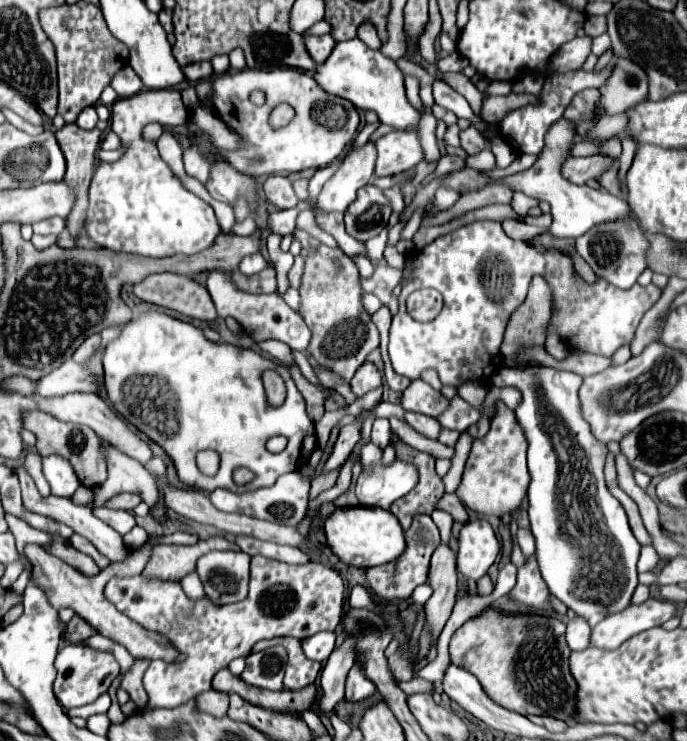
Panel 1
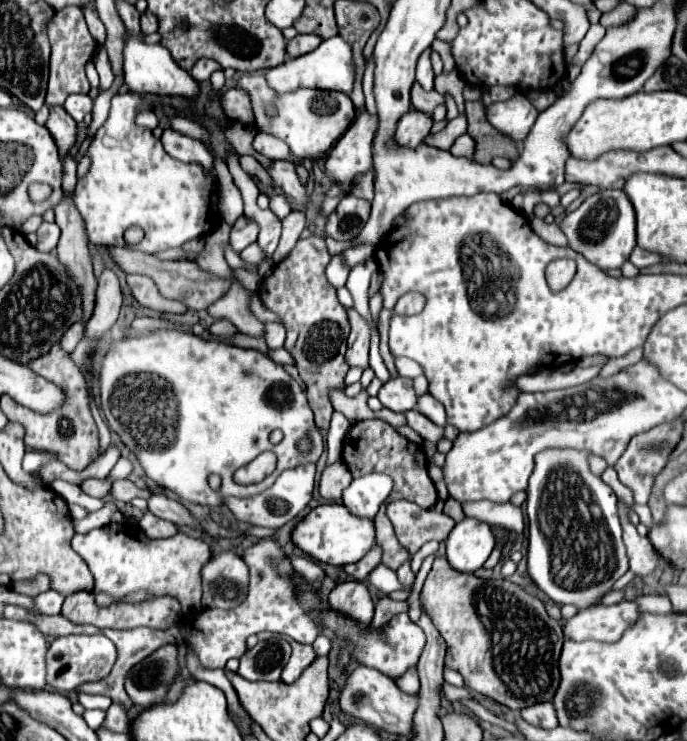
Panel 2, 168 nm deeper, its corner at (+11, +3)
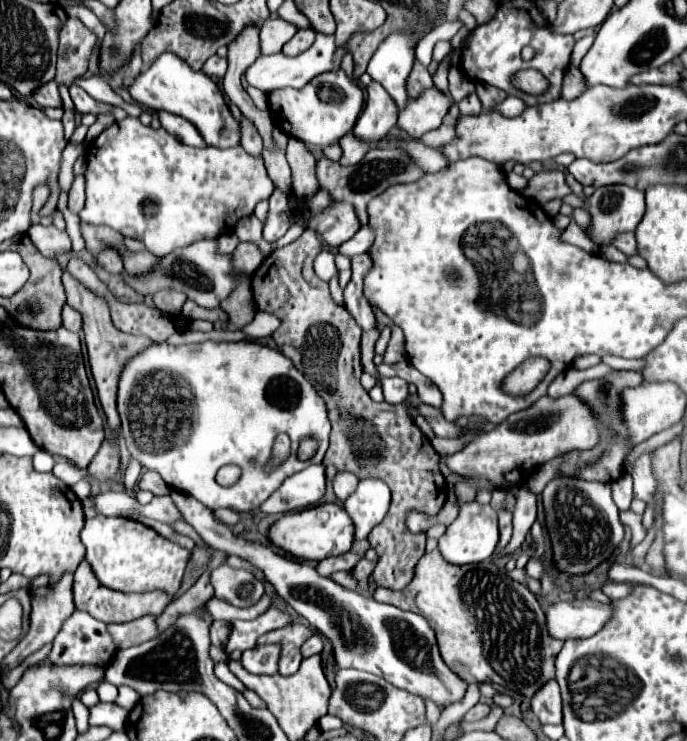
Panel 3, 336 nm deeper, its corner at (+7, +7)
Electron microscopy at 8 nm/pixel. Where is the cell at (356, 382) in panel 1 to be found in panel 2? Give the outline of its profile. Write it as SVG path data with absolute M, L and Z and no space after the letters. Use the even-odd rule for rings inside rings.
M347 308L349 324L351 324L351 334L347 338L347 362L349 366L369 366L369 342L371 342L371 328L365 318L357 314L355 308Z

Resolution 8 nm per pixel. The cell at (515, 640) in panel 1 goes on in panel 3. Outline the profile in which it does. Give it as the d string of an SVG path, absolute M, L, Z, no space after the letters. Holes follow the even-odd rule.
M433 550L421 558L405 592L377 588L373 598L425 616L437 634L443 662L469 684L499 684L531 698L555 678L555 658L563 640L551 638L545 612L531 590L511 580L491 560L453 566L439 550Z

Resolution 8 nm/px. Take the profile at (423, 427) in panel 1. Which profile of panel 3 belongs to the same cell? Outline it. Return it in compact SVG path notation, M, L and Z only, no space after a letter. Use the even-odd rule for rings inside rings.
M419 404L419 414L429 422L429 426L433 428L433 432L439 436L439 438L457 438L461 434L461 430L453 424L453 422L447 422L441 414L441 410L433 408L433 406L427 406L427 404Z

